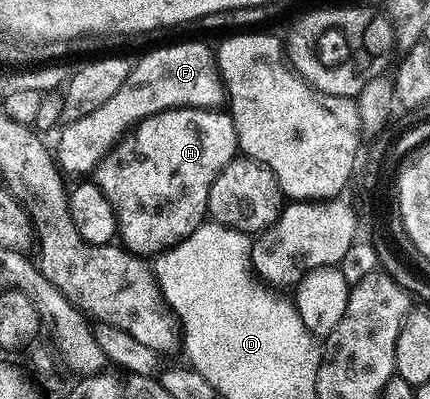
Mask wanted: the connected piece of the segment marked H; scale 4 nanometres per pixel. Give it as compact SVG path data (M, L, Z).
M169 108L167 112L157 112L155 116L150 116L147 120L141 120L140 123L135 124L132 131L123 136L111 148L109 154L106 155L105 161L94 169L92 180L93 183L100 186L100 190L104 190L104 196L108 198L108 202L112 202L112 208L118 219L118 236L121 243L129 251L143 258L148 258L164 248L169 248L171 244L178 244L179 241L191 236L204 223L208 216L208 194L212 182L221 174L224 166L231 164L238 155L238 139L236 138L236 130L229 111L215 110L213 108Z

